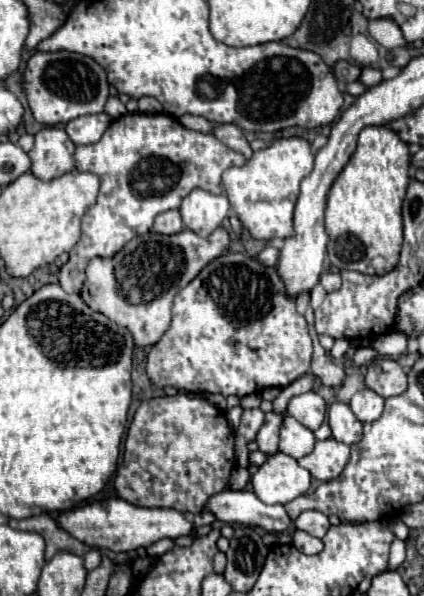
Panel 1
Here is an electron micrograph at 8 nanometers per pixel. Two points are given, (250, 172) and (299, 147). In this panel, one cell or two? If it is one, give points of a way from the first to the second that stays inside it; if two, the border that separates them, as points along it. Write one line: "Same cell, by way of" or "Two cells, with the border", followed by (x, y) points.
Same cell, by way of (261, 173), (296, 157)

